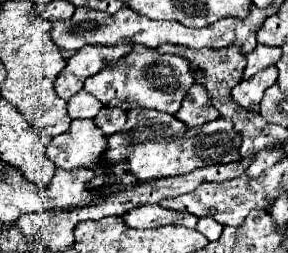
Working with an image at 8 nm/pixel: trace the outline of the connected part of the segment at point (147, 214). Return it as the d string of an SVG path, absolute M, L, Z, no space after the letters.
M139 204L133 210L127 210L123 214L123 222L129 228L159 228L167 224L179 224L185 228L195 228L197 216L187 212L175 212L161 208L159 204Z

